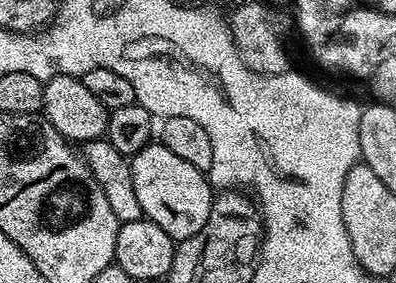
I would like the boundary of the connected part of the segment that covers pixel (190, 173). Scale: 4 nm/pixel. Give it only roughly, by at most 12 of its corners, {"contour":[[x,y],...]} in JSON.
{"contour":[[160,141],[130,159],[143,216],[175,241],[204,229],[207,172]]}

